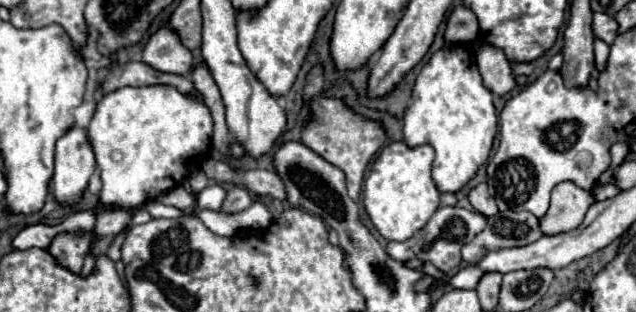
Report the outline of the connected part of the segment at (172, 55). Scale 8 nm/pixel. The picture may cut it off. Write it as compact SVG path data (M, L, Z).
M163 26L149 38L143 50L143 62L159 72L187 76L193 56L189 50L185 50L185 46L181 46L181 42L177 42L177 34Z

